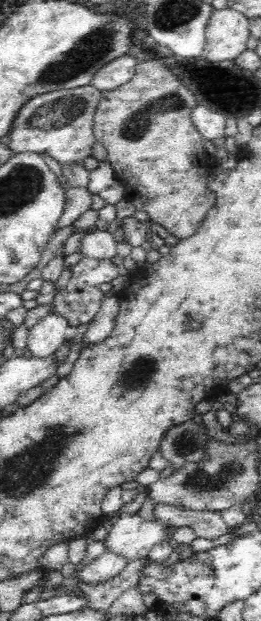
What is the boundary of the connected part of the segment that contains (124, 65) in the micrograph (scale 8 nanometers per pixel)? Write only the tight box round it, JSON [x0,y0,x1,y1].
[92,54,137,91]

